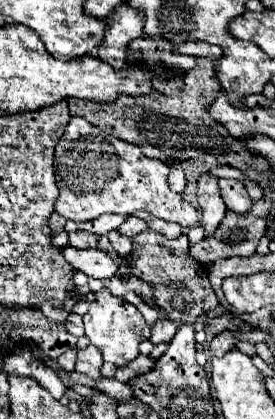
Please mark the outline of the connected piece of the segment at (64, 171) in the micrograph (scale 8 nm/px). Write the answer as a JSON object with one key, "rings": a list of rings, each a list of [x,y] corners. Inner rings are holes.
{"rings":[[[72,117],[64,135],[56,145],[56,157],[64,157],[54,165],[56,185],[60,197],[54,209],[70,221],[90,221],[106,213],[134,215],[136,211],[148,211],[158,219],[178,223],[192,229],[200,221],[198,209],[194,209],[182,195],[168,189],[168,165],[146,157],[140,147],[120,141],[102,129],[90,125],[82,117]]]}

